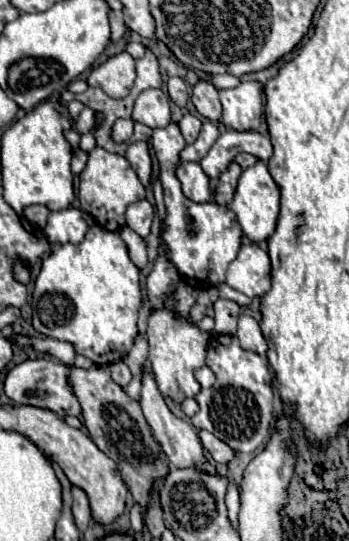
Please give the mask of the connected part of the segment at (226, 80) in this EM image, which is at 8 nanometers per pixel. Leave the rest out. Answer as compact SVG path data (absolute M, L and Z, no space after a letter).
M210 74L210 84L214 84L216 88L232 88L232 86L238 86L240 80L232 74Z

